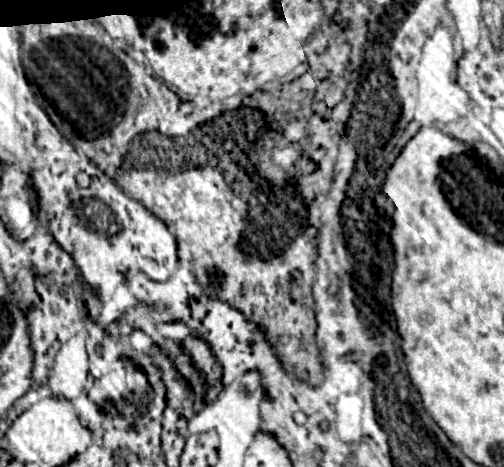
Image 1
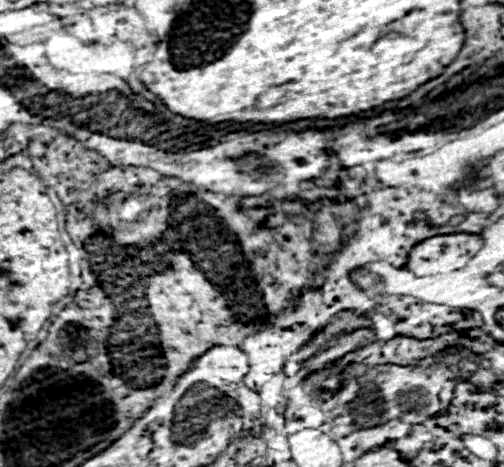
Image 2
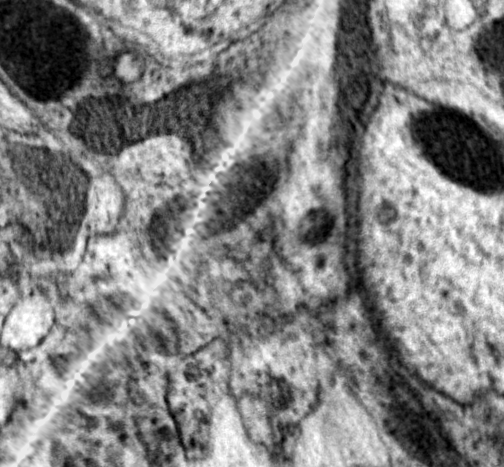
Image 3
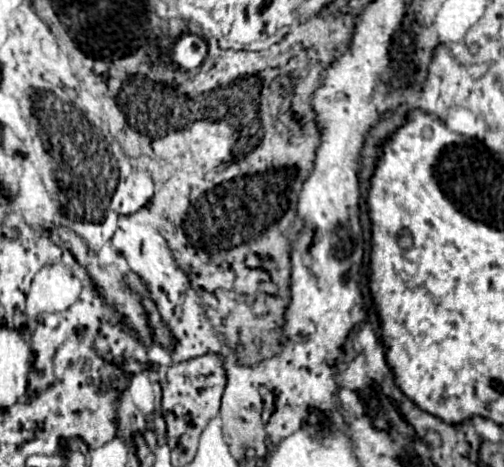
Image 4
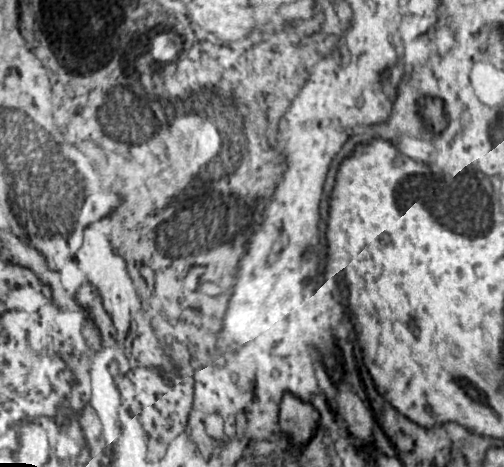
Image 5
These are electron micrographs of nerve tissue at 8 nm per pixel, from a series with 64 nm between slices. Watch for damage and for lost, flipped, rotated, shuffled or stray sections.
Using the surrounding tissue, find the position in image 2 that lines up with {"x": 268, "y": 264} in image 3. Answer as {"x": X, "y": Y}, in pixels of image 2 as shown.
{"x": 292, "y": 214}

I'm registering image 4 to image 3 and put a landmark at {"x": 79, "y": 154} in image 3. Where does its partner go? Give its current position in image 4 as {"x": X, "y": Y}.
{"x": 120, "y": 128}

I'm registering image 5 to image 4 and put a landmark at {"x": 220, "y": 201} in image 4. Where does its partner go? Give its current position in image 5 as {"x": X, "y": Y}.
{"x": 202, "y": 210}

